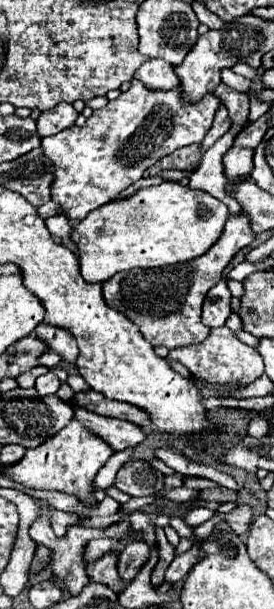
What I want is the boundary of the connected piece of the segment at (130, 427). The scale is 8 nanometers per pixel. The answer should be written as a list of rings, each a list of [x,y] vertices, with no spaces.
[[[71,404],[71,408],[75,412],[75,420],[79,420],[85,428],[89,428],[95,436],[105,440],[115,452],[125,450],[129,446],[137,446],[139,442],[145,440],[143,430],[127,420],[113,420],[107,416],[99,416],[75,404]]]

